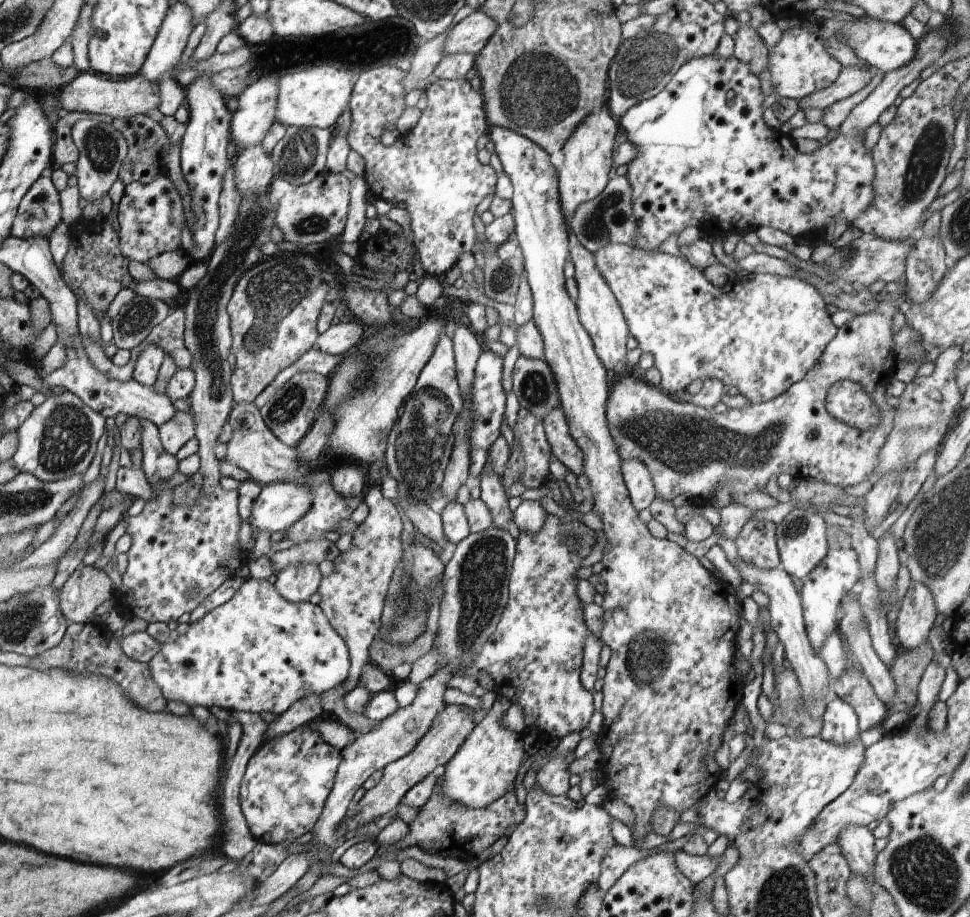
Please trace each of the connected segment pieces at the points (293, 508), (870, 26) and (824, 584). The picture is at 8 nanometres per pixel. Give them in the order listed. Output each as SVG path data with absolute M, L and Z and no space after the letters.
M278 481L264 486L251 514L255 536L262 530L286 532L311 509L312 503L311 490L301 482Z
M868 15L855 20L843 21L836 37L840 42L849 46L859 59L882 73L900 68L910 62L917 49L917 39L910 35L904 25L886 22Z
M850 548L830 550L826 558L807 576L808 580L802 588L801 603L808 640L816 655L824 648L830 634L838 632L838 606L841 606L842 600L861 578L861 574L858 553Z

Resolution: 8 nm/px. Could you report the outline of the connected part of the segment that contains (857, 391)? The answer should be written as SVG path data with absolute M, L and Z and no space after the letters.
M852 379L834 383L825 398L825 407L834 419L864 431L876 429L881 423L881 408L872 394Z

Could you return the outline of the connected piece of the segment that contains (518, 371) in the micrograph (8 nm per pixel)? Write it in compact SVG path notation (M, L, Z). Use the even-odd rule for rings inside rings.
M521 354L514 364L512 382L512 390L516 394L519 404L538 418L544 418L546 413L550 412L550 409L553 409L560 403L555 378L545 360L529 359L527 356Z

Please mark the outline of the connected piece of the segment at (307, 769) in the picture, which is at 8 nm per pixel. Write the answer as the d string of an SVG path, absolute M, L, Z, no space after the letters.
M318 722L300 725L282 733L272 741L265 740L248 761L240 785L240 806L253 837L260 843L279 843L284 840L305 840L322 814L326 799L332 790L342 750L328 744L315 727Z

